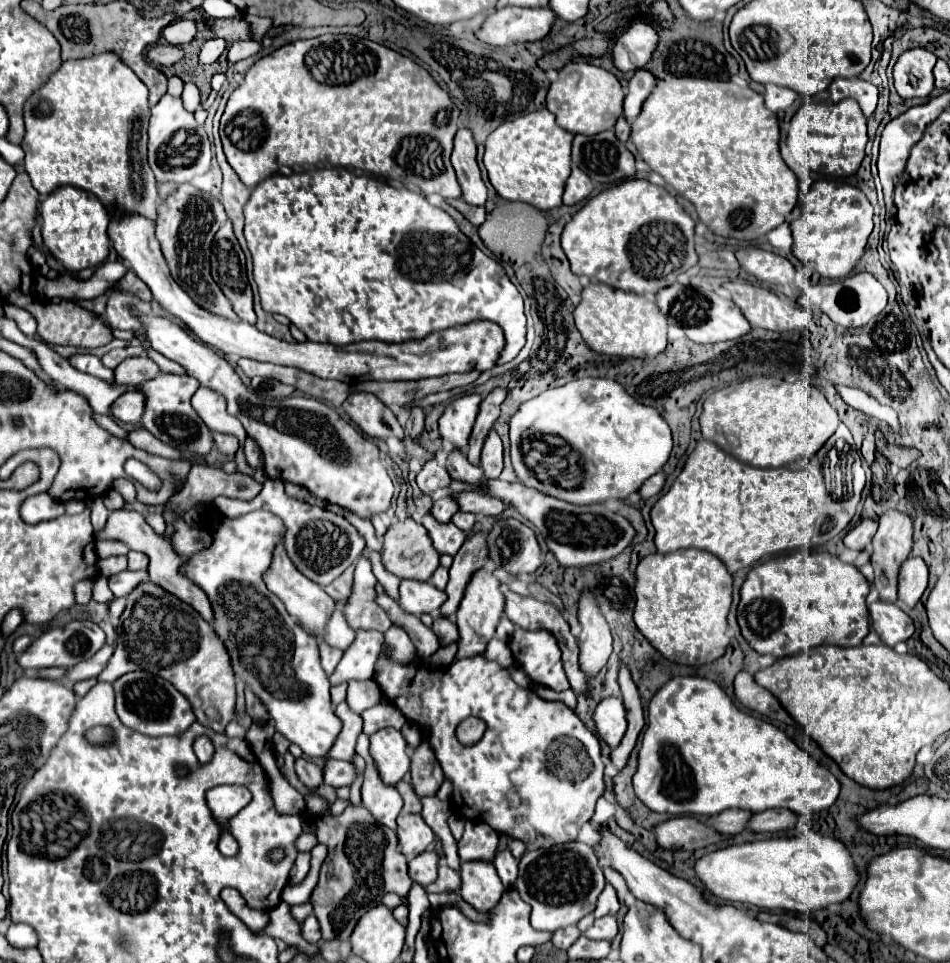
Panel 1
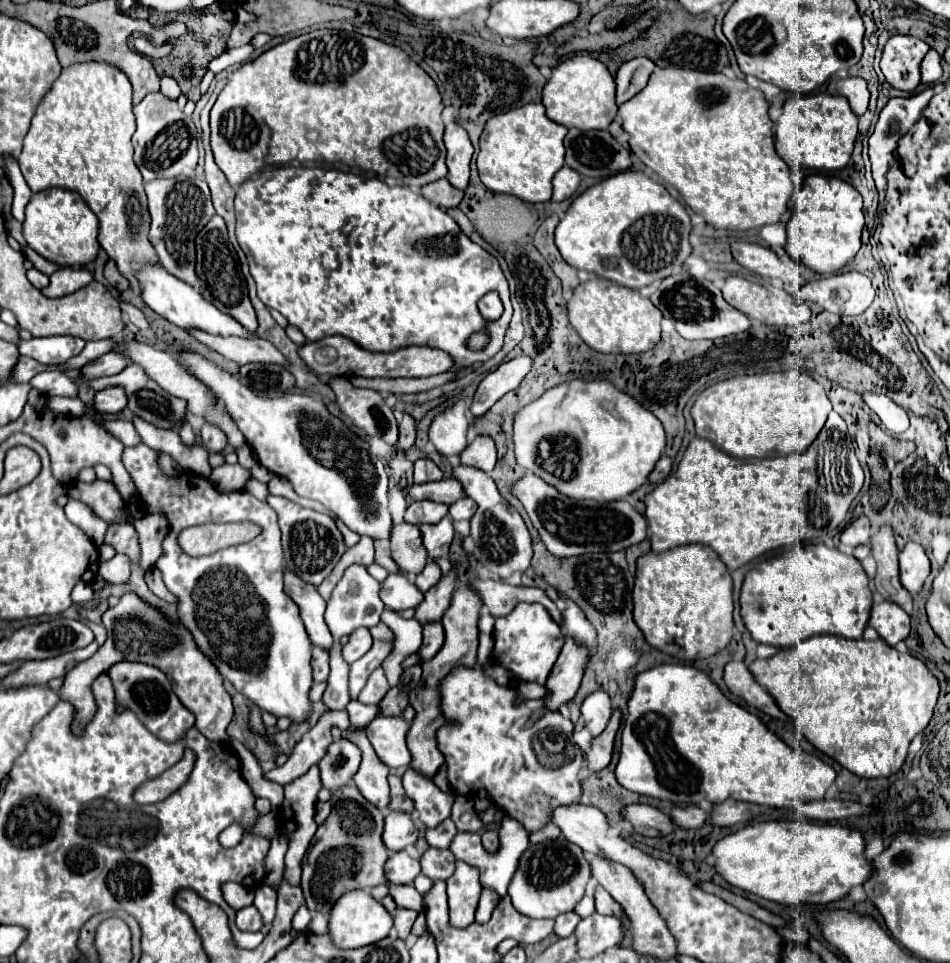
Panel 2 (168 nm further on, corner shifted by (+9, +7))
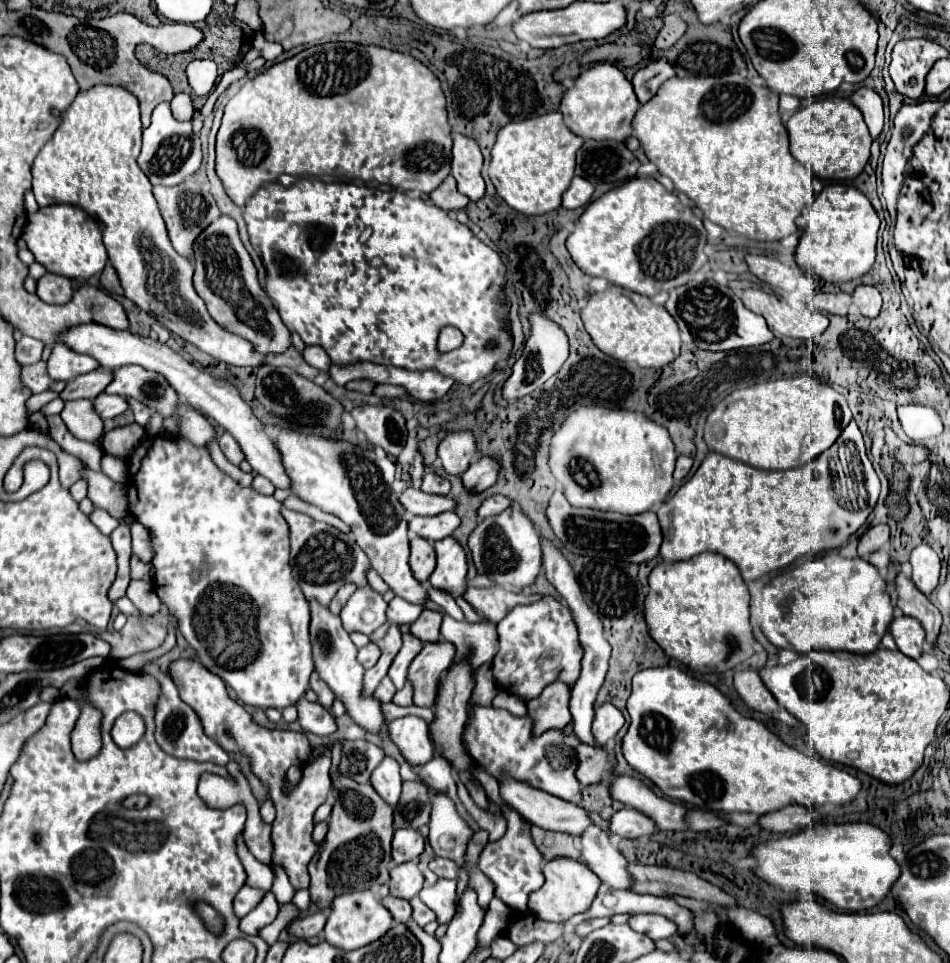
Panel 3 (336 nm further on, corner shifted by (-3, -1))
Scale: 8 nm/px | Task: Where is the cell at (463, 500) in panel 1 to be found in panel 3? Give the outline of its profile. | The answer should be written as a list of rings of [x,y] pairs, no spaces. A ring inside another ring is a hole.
[[[406,489],[400,497],[402,507],[412,513],[412,515],[438,515],[442,511],[452,511],[456,507],[456,503],[450,497],[440,497],[440,495],[428,495],[420,489]]]

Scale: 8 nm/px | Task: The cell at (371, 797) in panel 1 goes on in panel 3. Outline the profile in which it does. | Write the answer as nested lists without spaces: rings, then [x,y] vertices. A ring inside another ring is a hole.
[[[384,757],[384,761],[374,769],[370,781],[372,781],[372,787],[388,805],[394,807],[398,803],[402,779],[400,779],[400,765],[396,759]]]

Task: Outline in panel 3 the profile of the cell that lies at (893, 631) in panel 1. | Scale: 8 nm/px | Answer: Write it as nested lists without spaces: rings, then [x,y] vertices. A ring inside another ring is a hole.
[[[896,617],[890,625],[890,633],[898,645],[898,649],[912,657],[918,659],[922,655],[922,645],[924,645],[924,629],[922,625],[912,619],[912,617]]]

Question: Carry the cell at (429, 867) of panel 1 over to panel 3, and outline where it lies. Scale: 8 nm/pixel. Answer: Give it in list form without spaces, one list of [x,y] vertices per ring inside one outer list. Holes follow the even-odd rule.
[[[414,861],[392,867],[390,871],[390,895],[398,899],[412,899],[424,885],[424,875]]]

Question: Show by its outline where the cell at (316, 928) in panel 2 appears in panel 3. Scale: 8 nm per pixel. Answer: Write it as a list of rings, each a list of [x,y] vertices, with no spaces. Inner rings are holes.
[[[306,913],[304,917],[292,921],[288,925],[288,935],[292,939],[310,939],[310,937],[316,937],[316,935],[322,935],[324,931],[324,925],[326,925],[326,915],[322,913]]]

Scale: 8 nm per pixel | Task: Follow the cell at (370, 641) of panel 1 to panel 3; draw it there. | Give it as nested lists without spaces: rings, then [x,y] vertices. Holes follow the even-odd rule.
[[[368,643],[366,647],[362,647],[362,649],[358,651],[358,661],[362,663],[364,669],[374,667],[378,659],[380,659],[380,649],[378,649],[374,643]]]

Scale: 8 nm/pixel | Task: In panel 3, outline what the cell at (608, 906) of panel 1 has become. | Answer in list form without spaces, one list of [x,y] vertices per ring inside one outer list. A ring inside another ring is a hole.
[[[632,915],[630,923],[628,923],[634,931],[648,935],[650,939],[658,941],[658,939],[670,939],[670,927],[676,927],[674,921],[662,917],[662,915]]]

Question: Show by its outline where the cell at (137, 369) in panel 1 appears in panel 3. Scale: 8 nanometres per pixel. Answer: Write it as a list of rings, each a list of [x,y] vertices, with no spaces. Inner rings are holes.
[[[100,367],[98,371],[92,371],[92,373],[86,373],[86,375],[80,375],[72,381],[68,381],[64,391],[60,393],[60,399],[62,401],[72,401],[72,399],[90,399],[92,401],[106,389],[106,385],[110,381],[112,381],[112,373]]]

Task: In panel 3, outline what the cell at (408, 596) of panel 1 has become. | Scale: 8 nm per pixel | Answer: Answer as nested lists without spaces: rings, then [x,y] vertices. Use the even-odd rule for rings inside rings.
[[[394,597],[386,609],[386,619],[394,625],[404,625],[404,623],[414,623],[420,613],[422,613],[420,605],[412,605],[400,597]]]

